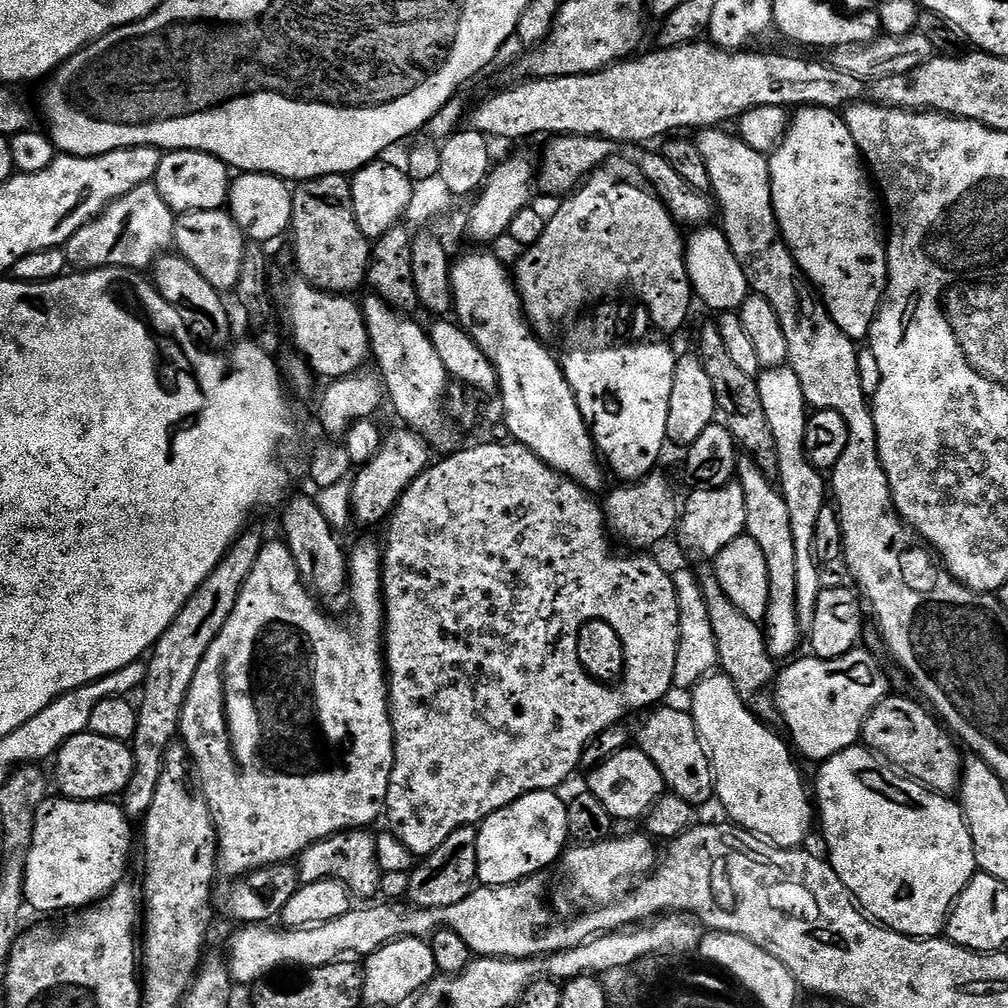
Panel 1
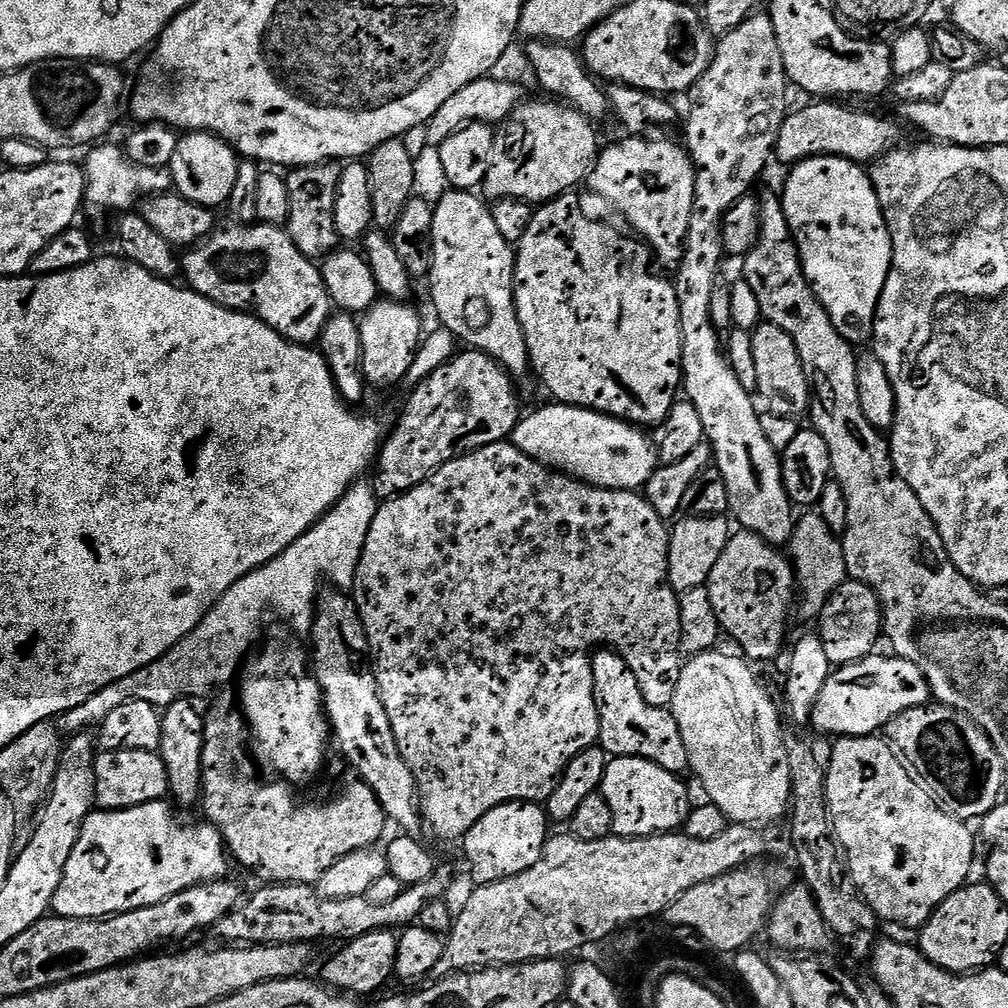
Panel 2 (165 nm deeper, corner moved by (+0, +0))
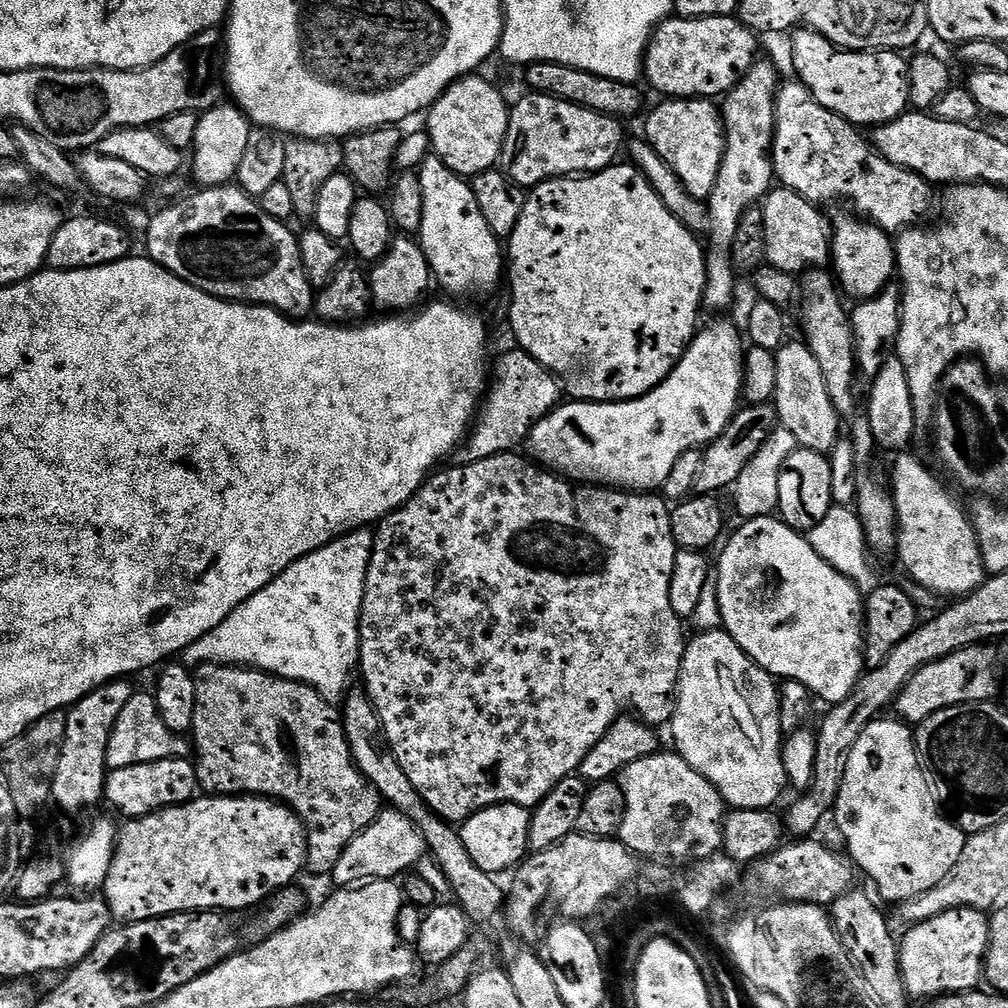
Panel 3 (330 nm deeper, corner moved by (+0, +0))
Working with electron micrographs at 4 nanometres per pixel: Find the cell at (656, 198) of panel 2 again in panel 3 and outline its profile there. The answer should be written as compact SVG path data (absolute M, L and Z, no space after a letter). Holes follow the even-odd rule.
M668 98L660 104L652 113L647 113L648 121L644 124L643 135L648 143L662 154L666 166L682 178L682 186L694 198L707 201L708 195L714 190L714 182L718 182L718 170L722 166L722 154L724 153L724 122L721 113L718 111L711 99L708 98Z

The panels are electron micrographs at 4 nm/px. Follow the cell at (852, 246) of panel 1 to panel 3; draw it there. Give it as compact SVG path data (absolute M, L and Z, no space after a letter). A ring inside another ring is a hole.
M852 216L835 221L832 230L830 264L838 277L839 287L845 293L848 291L850 295L856 296L855 298L876 296L889 287L888 279L891 276L893 279L897 271L894 240L889 233L882 231L876 224L867 219Z

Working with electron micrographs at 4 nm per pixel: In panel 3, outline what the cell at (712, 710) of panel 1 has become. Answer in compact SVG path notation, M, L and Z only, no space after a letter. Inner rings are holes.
M717 630L715 632L702 632L693 635L687 641L684 649L684 657L682 658L682 666L680 667L680 683L676 685L675 698L676 708L672 712L670 721L670 729L672 728L672 740L675 751L684 759L688 765L694 770L698 770L698 774L702 774L711 784L718 790L718 794L724 799L725 805L729 809L733 808L766 808L771 809L772 803L783 794L784 788L789 787L788 775L784 769L782 762L782 729L780 726L780 694L778 691L777 681L765 670L756 665L754 661L746 655L738 646L738 642L734 642L734 638L730 633Z

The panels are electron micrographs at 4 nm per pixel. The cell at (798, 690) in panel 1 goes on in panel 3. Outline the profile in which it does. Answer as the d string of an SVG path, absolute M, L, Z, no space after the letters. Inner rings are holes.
M973 646L963 648L961 652L950 654L941 660L919 668L913 676L908 679L906 686L900 691L899 696L894 701L895 715L909 726L921 724L930 714L938 714L938 710L946 710L950 706L959 704L978 704L988 702L993 699L996 692L996 652L992 646Z

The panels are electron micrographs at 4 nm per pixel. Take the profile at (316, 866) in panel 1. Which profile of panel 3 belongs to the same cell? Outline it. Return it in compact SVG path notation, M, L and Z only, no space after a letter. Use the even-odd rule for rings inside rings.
M202 664L195 669L194 675L196 693L194 694L194 722L192 723L190 740L194 745L196 782L199 791L209 796L239 796L241 794L262 796L287 804L296 813L296 817L304 823L304 834L308 838L307 871L309 873L311 871L331 873L338 858L342 858L346 846L350 846L350 842L355 836L362 834L362 830L366 830L372 825L382 811L380 795L376 793L371 782L352 763L352 751L344 733L344 721L337 705L326 702L326 698L322 698L310 686L287 680L281 676L274 676L270 672L258 672L254 668L242 668L227 664Z

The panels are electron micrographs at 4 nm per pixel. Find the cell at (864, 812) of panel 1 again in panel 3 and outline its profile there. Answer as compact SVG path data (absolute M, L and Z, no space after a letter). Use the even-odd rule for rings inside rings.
M877 718L868 724L844 759L842 786L838 790L834 820L836 816L836 824L848 843L847 855L859 871L861 868L876 883L881 896L879 899L903 902L926 894L926 890L938 886L938 882L942 882L942 878L954 870L958 858L962 858L966 833L942 814L939 803L929 790L916 753L913 729L899 718L884 719Z

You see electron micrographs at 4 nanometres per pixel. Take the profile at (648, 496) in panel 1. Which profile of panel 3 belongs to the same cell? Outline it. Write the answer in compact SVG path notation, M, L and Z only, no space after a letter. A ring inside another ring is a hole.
M749 404L741 407L726 430L722 430L720 437L703 449L704 461L702 470L698 470L695 491L700 494L720 494L723 488L731 489L742 470L758 456L763 443L777 427L778 417L772 404Z

